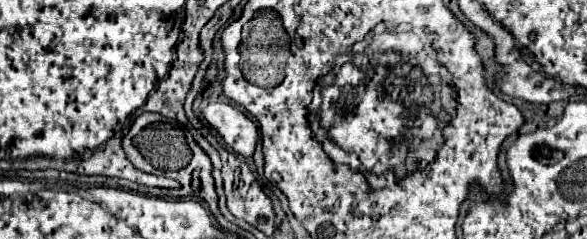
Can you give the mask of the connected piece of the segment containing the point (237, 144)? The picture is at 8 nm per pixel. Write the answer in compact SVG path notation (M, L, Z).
M208 103L202 109L202 117L206 119L208 125L212 125L220 133L228 149L232 149L234 153L242 157L250 157L254 153L256 139L258 139L258 127L250 117L246 117L234 105Z

